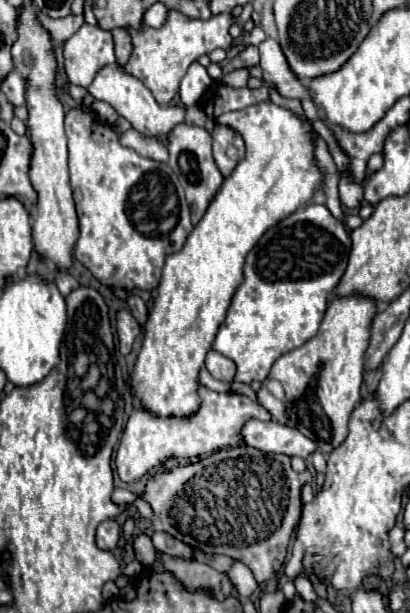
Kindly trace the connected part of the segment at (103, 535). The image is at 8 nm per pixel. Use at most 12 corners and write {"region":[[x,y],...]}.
{"region":[[107,519],[97,527],[95,543],[111,551],[119,541],[119,523]]}

